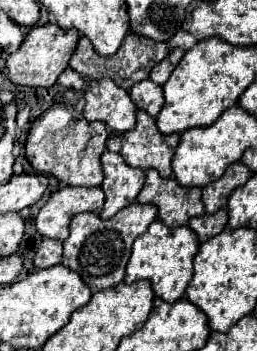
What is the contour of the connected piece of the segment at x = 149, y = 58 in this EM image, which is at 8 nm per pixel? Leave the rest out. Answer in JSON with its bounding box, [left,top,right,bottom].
[69,31,171,91]

